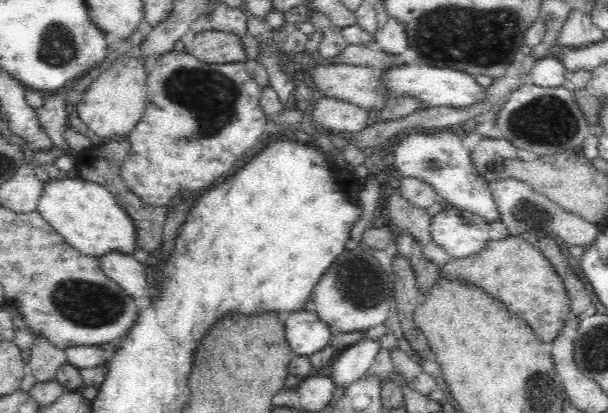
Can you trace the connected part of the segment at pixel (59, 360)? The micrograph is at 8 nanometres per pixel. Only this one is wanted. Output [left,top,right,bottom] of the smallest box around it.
[26,331,66,383]

